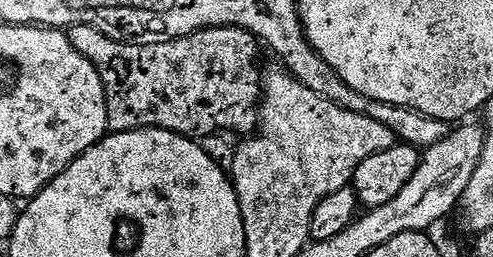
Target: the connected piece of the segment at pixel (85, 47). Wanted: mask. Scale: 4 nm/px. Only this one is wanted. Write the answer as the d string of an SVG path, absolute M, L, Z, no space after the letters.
M73 24L67 34L74 50L85 56L102 78L112 132L165 128L192 138L195 132L207 133L211 124L216 130L237 128L240 132L257 127L262 72L256 69L258 41L245 28L201 28L189 36L159 42L109 40L89 24Z

